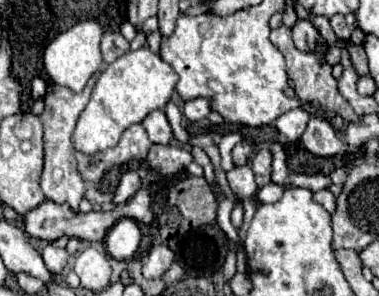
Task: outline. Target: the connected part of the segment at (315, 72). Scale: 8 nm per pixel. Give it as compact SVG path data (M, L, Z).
M280 26L278 30L272 30L270 40L272 40L272 44L284 54L288 78L292 78L296 96L298 96L302 102L314 104L314 108L330 108L330 112L338 112L338 116L342 116L342 120L350 120L350 124L354 124L354 120L358 120L358 116L356 116L356 112L352 110L352 106L348 104L348 100L338 92L338 82L336 82L336 78L332 76L332 66L330 66L328 62L320 64L314 50L310 50L310 52L298 50L298 48L294 46L294 42L292 42L292 32L290 32L288 26Z

